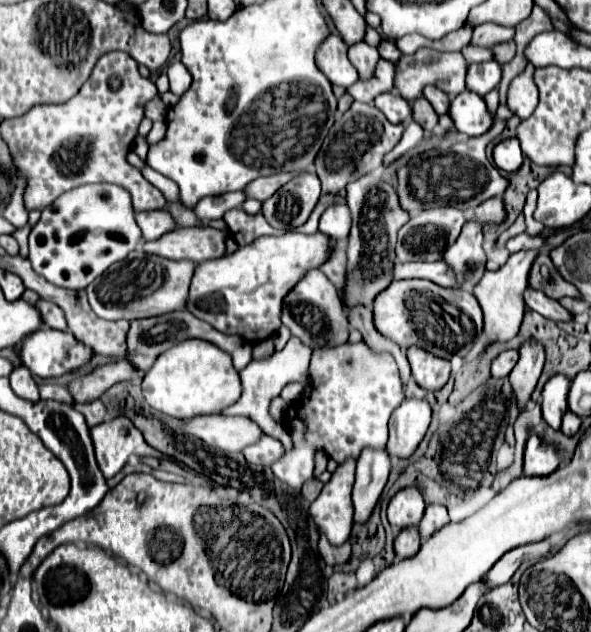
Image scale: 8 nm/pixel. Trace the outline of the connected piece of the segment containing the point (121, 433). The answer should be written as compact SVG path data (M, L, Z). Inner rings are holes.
M119 416L111 422L103 422L91 428L91 440L95 446L97 464L107 480L113 478L127 464L131 454L153 458L163 456L161 452L147 446L143 434L125 416Z

